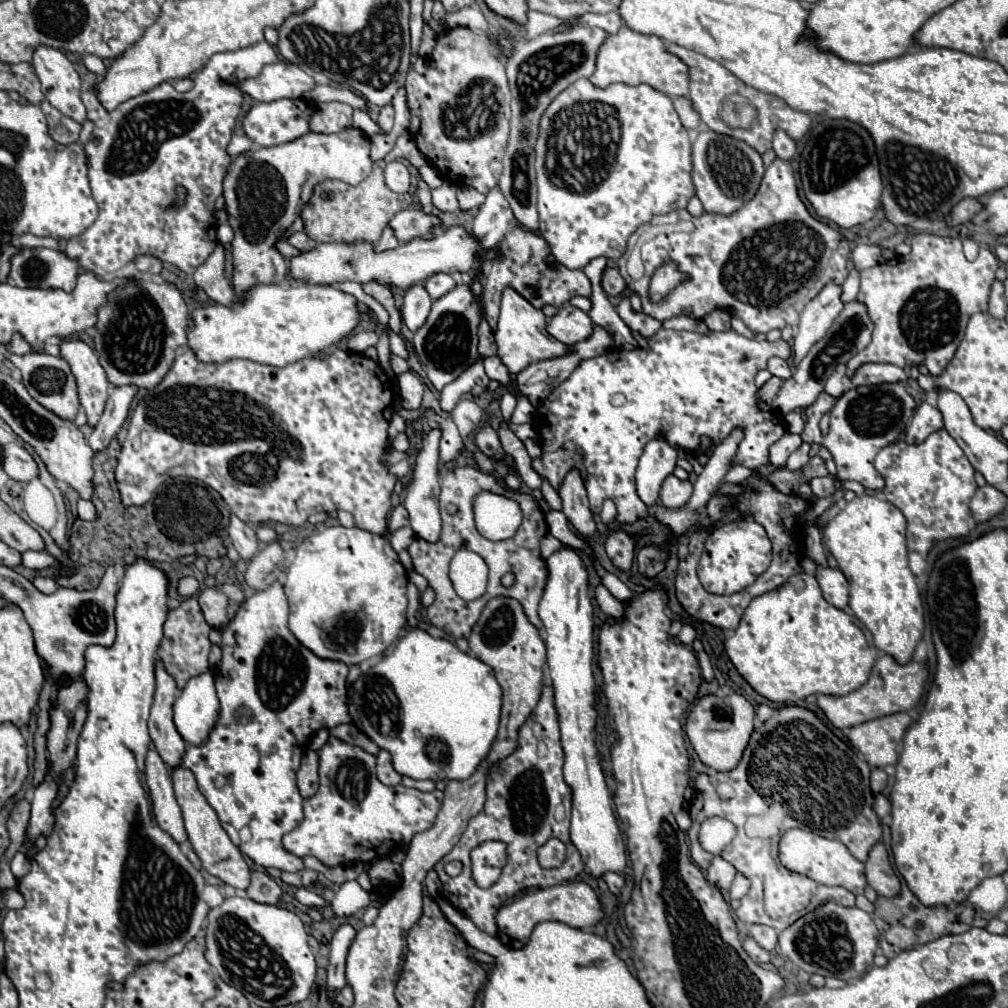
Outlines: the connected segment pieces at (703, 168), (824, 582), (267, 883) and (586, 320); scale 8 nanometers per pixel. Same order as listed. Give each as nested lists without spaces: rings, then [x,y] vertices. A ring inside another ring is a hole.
[[[712,130],[700,132],[698,138],[694,140],[692,164],[694,164],[692,180],[696,196],[704,204],[706,212],[716,214],[732,214],[734,210],[738,210],[738,206],[742,206],[742,202],[748,202],[756,194],[764,174],[762,158],[754,148],[746,146],[746,142],[742,140],[722,136]]]
[[[818,566],[816,578],[818,578],[818,584],[822,588],[822,594],[824,594],[826,602],[830,602],[832,606],[836,606],[840,610],[846,610],[848,600],[850,600],[850,590],[848,590],[846,576],[838,568]]]
[[[254,872],[252,874],[252,882],[246,888],[246,894],[248,894],[248,898],[254,898],[256,902],[278,904],[282,900],[280,886],[266,872]]]
[[[572,304],[562,306],[554,314],[554,318],[548,322],[548,332],[556,340],[560,340],[568,346],[586,340],[592,334],[592,330],[594,330],[594,324],[592,324],[590,316]]]

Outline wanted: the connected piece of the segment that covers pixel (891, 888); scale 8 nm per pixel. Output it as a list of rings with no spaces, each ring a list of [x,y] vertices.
[[[876,842],[868,852],[866,880],[880,896],[896,896],[900,892],[900,880],[894,876],[894,870],[888,862],[888,852],[882,842]]]

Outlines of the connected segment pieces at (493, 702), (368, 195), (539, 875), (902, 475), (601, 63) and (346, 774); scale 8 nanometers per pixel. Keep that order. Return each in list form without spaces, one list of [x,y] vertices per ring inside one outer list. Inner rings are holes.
[[[414,628],[400,638],[394,652],[382,658],[366,676],[360,676],[348,688],[348,696],[358,714],[358,728],[376,742],[382,750],[392,754],[394,768],[402,776],[414,780],[466,780],[490,746],[498,732],[502,690],[496,682],[494,670],[482,660],[462,652],[450,640],[436,640],[428,632]]]
[[[374,162],[370,176],[356,186],[340,180],[324,180],[316,184],[308,204],[302,210],[304,232],[314,242],[356,242],[362,238],[376,244],[394,214],[412,206],[410,194],[396,194],[384,184],[384,168],[386,162]]]
[[[552,688],[542,690],[542,698],[538,706],[534,708],[530,718],[518,732],[520,738],[518,738],[516,752],[488,770],[488,784],[486,784],[488,794],[486,794],[484,810],[470,820],[466,832],[462,834],[454,850],[450,850],[434,866],[434,870],[438,872],[438,878],[442,880],[442,896],[456,910],[470,916],[470,920],[480,930],[484,930],[494,938],[498,936],[498,926],[494,922],[494,916],[506,900],[510,900],[512,896],[528,888],[548,888],[564,880],[574,880],[584,870],[584,862],[576,846],[568,838],[572,794],[562,778],[564,752],[560,746],[560,728],[558,728],[558,716],[554,710],[552,696],[554,696]],[[550,838],[560,838],[568,846],[568,856],[560,868],[542,870],[536,858],[536,850]],[[484,840],[502,840],[504,844],[508,844],[508,864],[500,880],[488,890],[480,890],[470,876],[470,850]],[[450,860],[462,862],[462,872],[456,878],[450,878],[448,874],[444,874],[444,864]]]
[[[944,428],[920,444],[902,444],[902,440],[888,444],[878,452],[874,464],[884,478],[882,492],[886,500],[906,516],[908,550],[928,556],[936,542],[968,536],[968,504],[978,486],[974,482],[972,464]]]
[[[622,26],[616,34],[606,38],[598,52],[598,66],[590,78],[598,88],[606,88],[614,82],[638,84],[646,82],[668,96],[688,96],[688,66],[672,52],[666,50],[658,36],[644,36],[628,26]]]
[[[334,736],[328,738],[324,748],[318,751],[319,756],[319,778],[320,786],[318,792],[311,798],[305,799],[303,806],[306,806],[304,820],[300,826],[296,826],[292,832],[284,834],[282,846],[292,852],[294,856],[316,856],[320,862],[328,868],[344,864],[344,862],[374,862],[378,858],[384,858],[390,854],[394,848],[406,848],[412,840],[414,834],[428,830],[436,814],[442,806],[444,794],[440,790],[432,792],[420,792],[416,788],[406,788],[406,786],[384,786],[376,778],[376,760],[372,754],[364,752],[358,746],[346,744]]]

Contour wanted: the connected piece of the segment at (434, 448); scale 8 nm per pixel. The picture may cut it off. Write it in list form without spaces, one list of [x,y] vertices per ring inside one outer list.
[[[434,428],[424,436],[424,446],[416,458],[414,464],[414,476],[410,480],[410,486],[406,490],[404,498],[404,508],[408,510],[410,516],[410,526],[414,534],[426,542],[438,542],[440,538],[440,510],[438,510],[438,494],[440,494],[440,484],[438,484],[438,442],[440,442],[440,430]]]

